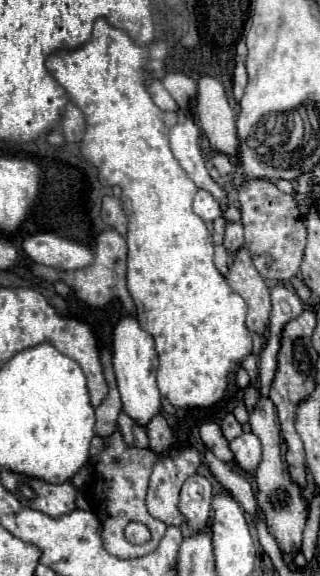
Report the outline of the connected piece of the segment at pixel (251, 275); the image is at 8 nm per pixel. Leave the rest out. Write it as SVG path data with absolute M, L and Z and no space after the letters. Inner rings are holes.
M246 248L238 250L234 256L234 264L230 266L226 274L226 282L234 292L238 292L248 306L248 316L246 316L246 326L250 332L264 334L270 322L270 290L264 284L264 278L258 274L258 270L252 264L250 254Z

